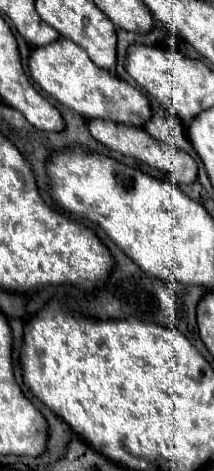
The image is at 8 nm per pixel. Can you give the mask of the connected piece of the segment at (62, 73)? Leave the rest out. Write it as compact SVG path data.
M68 39L36 47L30 55L28 67L32 79L42 87L42 91L52 95L58 103L74 109L84 119L110 119L128 127L144 127L152 117L150 101L142 91L128 85L124 79L114 77L110 71L96 67L88 53Z

